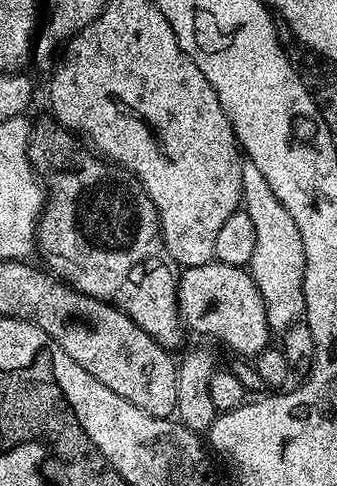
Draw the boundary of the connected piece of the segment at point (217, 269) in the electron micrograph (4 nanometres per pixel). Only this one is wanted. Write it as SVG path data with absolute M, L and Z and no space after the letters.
M216 260L202 266L188 267L180 275L177 283L177 305L180 309L184 325L190 331L198 330L201 334L210 334L221 342L226 342L231 349L245 360L256 359L270 345L269 315L263 304L261 290L255 284L252 273L246 267L223 264Z

